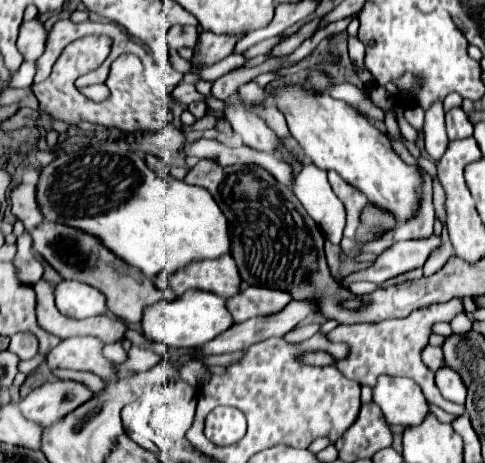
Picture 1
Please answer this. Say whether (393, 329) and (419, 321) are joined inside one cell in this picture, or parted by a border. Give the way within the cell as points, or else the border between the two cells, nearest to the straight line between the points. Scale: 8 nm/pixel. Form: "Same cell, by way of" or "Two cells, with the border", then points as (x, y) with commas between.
Same cell, by way of (406, 330)

